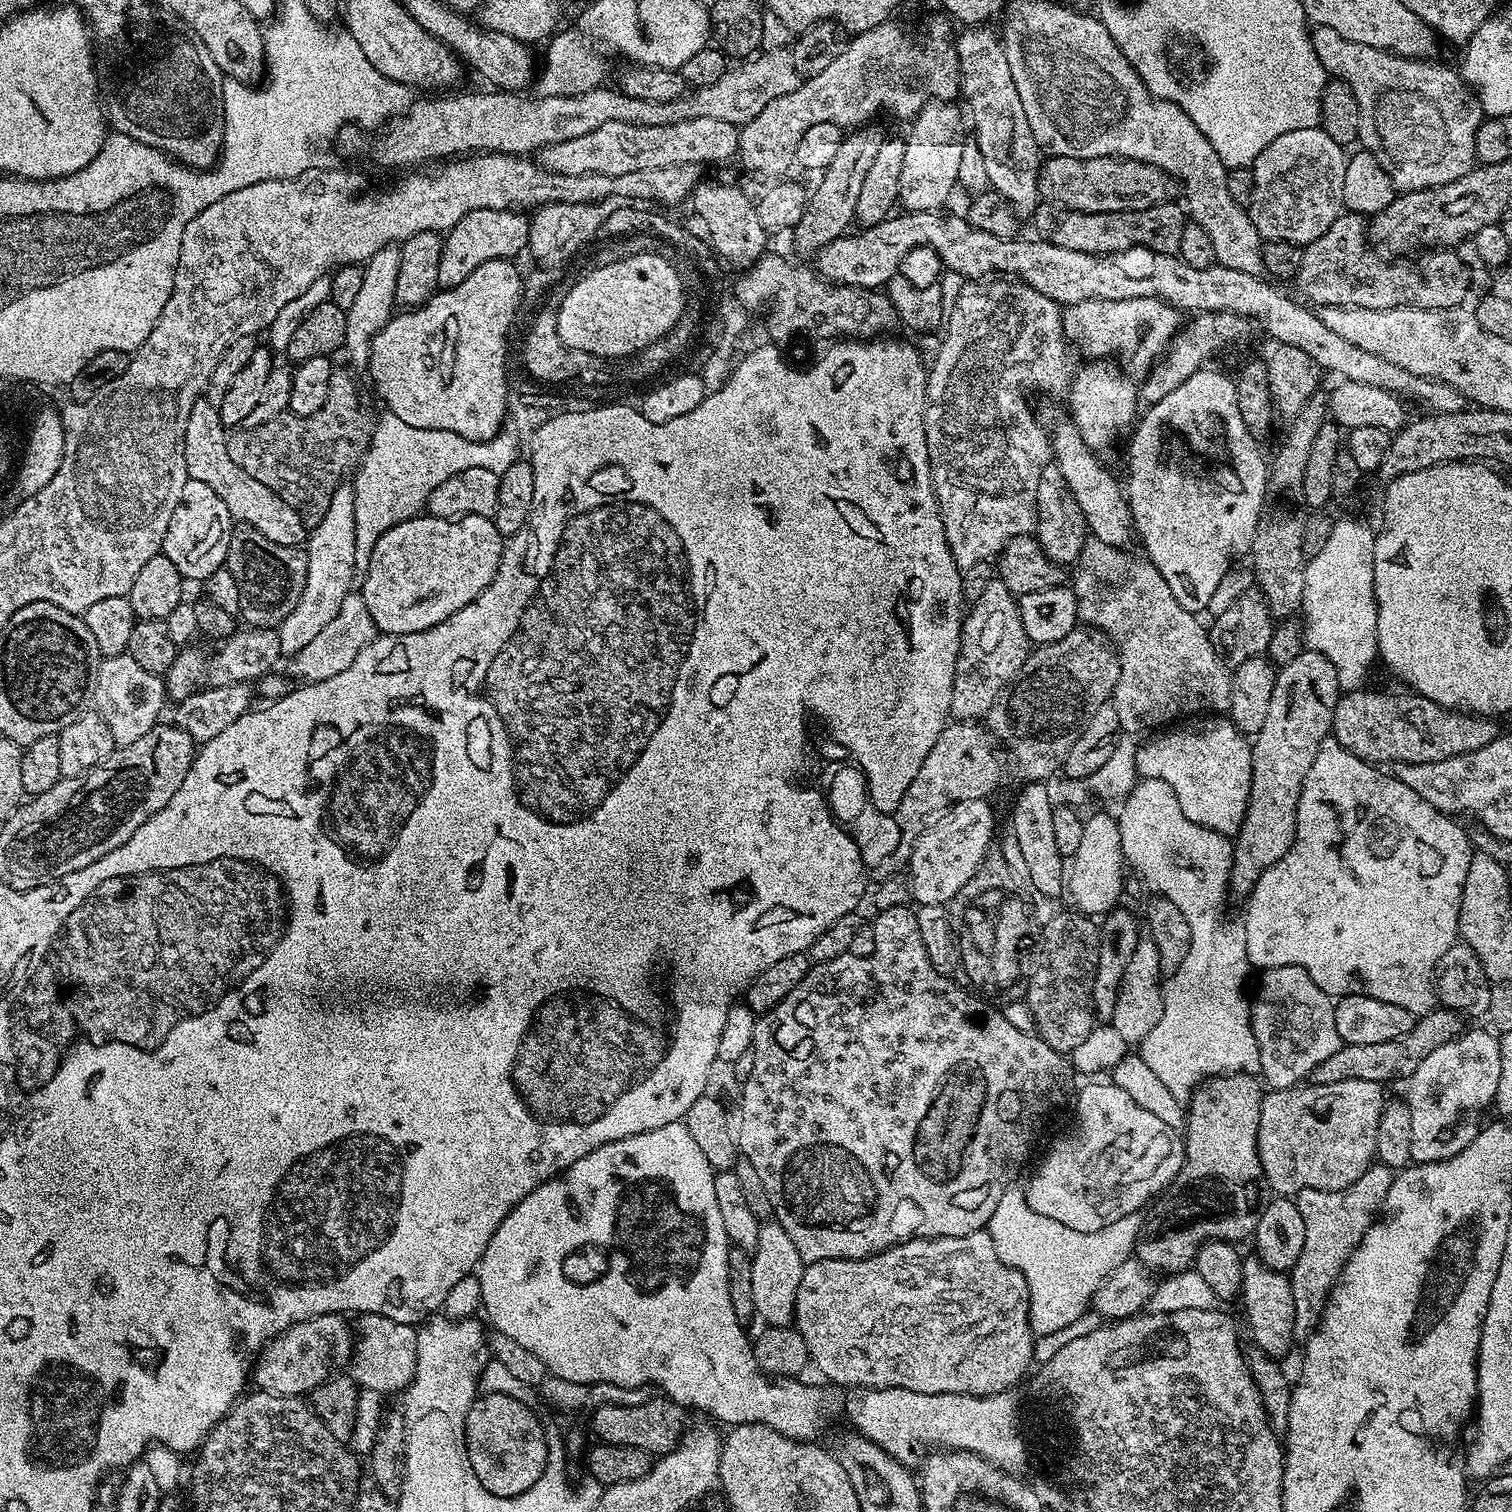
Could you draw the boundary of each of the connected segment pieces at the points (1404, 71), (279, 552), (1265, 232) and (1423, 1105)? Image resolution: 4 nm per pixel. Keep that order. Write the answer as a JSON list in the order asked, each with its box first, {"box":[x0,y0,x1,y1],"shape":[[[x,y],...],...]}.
[{"box":[1310,26,1486,192],"shape":[[[1330,26],[1313,27],[1310,32],[1314,54],[1329,77],[1346,82],[1358,102],[1359,147],[1369,152],[1400,192],[1417,192],[1423,188],[1440,188],[1465,176],[1477,163],[1476,135],[1486,119],[1475,92],[1464,83],[1463,75],[1444,64],[1428,60],[1411,60],[1393,52],[1374,50],[1362,42],[1350,42]]]},{"box":[226,523,308,629],"shape":[[[237,523],[230,534],[226,567],[240,583],[239,619],[243,623],[245,620],[248,628],[279,629],[286,614],[290,614],[290,610],[298,606],[298,598],[302,598],[308,557],[300,548],[278,546],[278,542],[270,542],[270,538],[258,534],[254,526]]]},{"box":[1246,126,1349,246],"shape":[[[1317,126],[1315,128],[1303,128],[1302,130],[1290,130],[1290,134],[1278,134],[1278,138],[1274,138],[1274,142],[1270,142],[1270,146],[1266,146],[1266,150],[1262,150],[1262,154],[1258,154],[1258,158],[1250,165],[1252,177],[1254,178],[1254,194],[1246,207],[1248,217],[1254,222],[1261,241],[1277,240],[1278,242],[1290,242],[1291,244],[1303,246],[1314,242],[1314,238],[1322,238],[1322,234],[1326,234],[1326,230],[1330,230],[1330,226],[1334,226],[1336,219],[1345,211],[1343,186],[1345,185],[1349,157],[1344,152],[1345,149],[1338,142],[1334,142],[1334,138],[1330,138],[1330,134],[1326,134],[1323,127]]]},{"box":[1407,1027,1501,1163],"shape":[[[1487,1027],[1471,1028],[1446,1042],[1446,1046],[1438,1046],[1438,1050],[1431,1052],[1422,1066],[1407,1077],[1410,1154],[1415,1163],[1448,1160],[1466,1150],[1485,1123],[1484,1111],[1493,1107],[1501,1077],[1500,1041]]]}]

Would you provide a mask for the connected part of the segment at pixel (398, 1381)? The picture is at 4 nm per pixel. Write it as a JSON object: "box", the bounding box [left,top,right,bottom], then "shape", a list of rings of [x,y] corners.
{"box":[350,1313,416,1393],"shape":[[[363,1313],[355,1321],[354,1332],[358,1339],[350,1361],[350,1375],[360,1388],[369,1388],[375,1392],[403,1393],[412,1383],[416,1373],[416,1333],[411,1324],[394,1322],[385,1316]]]}

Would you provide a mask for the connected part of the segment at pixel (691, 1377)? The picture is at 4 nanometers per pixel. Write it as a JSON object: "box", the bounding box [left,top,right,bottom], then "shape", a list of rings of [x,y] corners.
{"box":[478,1122,824,1442],"shape":[[[682,1122],[678,1124],[667,1124],[666,1126],[658,1126],[658,1130],[650,1130],[642,1134],[634,1134],[630,1138],[622,1138],[618,1142],[610,1142],[606,1146],[602,1146],[598,1150],[594,1150],[590,1154],[586,1154],[586,1158],[578,1158],[578,1162],[574,1162],[574,1166],[570,1166],[565,1172],[546,1181],[542,1186],[538,1186],[538,1190],[534,1190],[526,1198],[522,1198],[510,1210],[510,1214],[506,1214],[506,1218],[502,1218],[502,1222],[498,1226],[498,1230],[494,1230],[494,1238],[490,1238],[490,1246],[486,1246],[486,1250],[482,1254],[478,1265],[478,1275],[480,1285],[482,1286],[482,1312],[488,1315],[487,1323],[493,1324],[495,1331],[509,1338],[514,1338],[521,1346],[526,1346],[527,1350],[536,1354],[538,1358],[545,1364],[547,1371],[551,1375],[558,1378],[566,1378],[566,1382],[582,1382],[586,1385],[593,1384],[613,1384],[614,1386],[626,1386],[627,1388],[642,1388],[645,1386],[655,1386],[661,1388],[659,1390],[665,1397],[671,1399],[674,1403],[678,1403],[685,1410],[697,1408],[700,1412],[709,1412],[713,1421],[719,1422],[721,1425],[735,1426],[738,1424],[765,1424],[770,1426],[776,1432],[780,1432],[784,1436],[789,1436],[791,1440],[803,1440],[812,1442],[817,1439],[816,1431],[824,1424],[824,1396],[812,1384],[803,1384],[800,1378],[769,1378],[764,1375],[763,1370],[758,1366],[756,1355],[752,1349],[752,1340],[750,1336],[744,1333],[745,1325],[738,1318],[738,1314],[734,1314],[734,1302],[730,1302],[730,1286],[728,1285],[728,1249],[730,1243],[726,1234],[726,1229],[722,1222],[721,1211],[718,1208],[717,1195],[714,1192],[714,1184],[717,1173],[710,1166],[710,1162],[706,1162],[706,1154],[702,1154],[702,1150],[698,1146],[698,1142],[694,1142],[690,1130]]]}

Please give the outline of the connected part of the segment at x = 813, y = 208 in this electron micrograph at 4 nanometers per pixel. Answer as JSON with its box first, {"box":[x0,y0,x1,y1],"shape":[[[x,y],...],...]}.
{"box":[790,126,886,258],"shape":[[[860,126],[845,135],[838,155],[834,157],[834,162],[830,162],[830,166],[825,168],[819,177],[821,180],[816,193],[813,191],[809,195],[806,210],[802,218],[798,218],[798,226],[790,233],[793,246],[802,255],[808,258],[815,257],[817,252],[830,246],[830,242],[845,235],[851,229],[848,227],[853,227],[862,182],[866,179],[866,174],[870,171],[870,166],[874,163],[874,158],[878,155],[878,150],[886,138],[886,132],[872,127],[876,126]]]}

